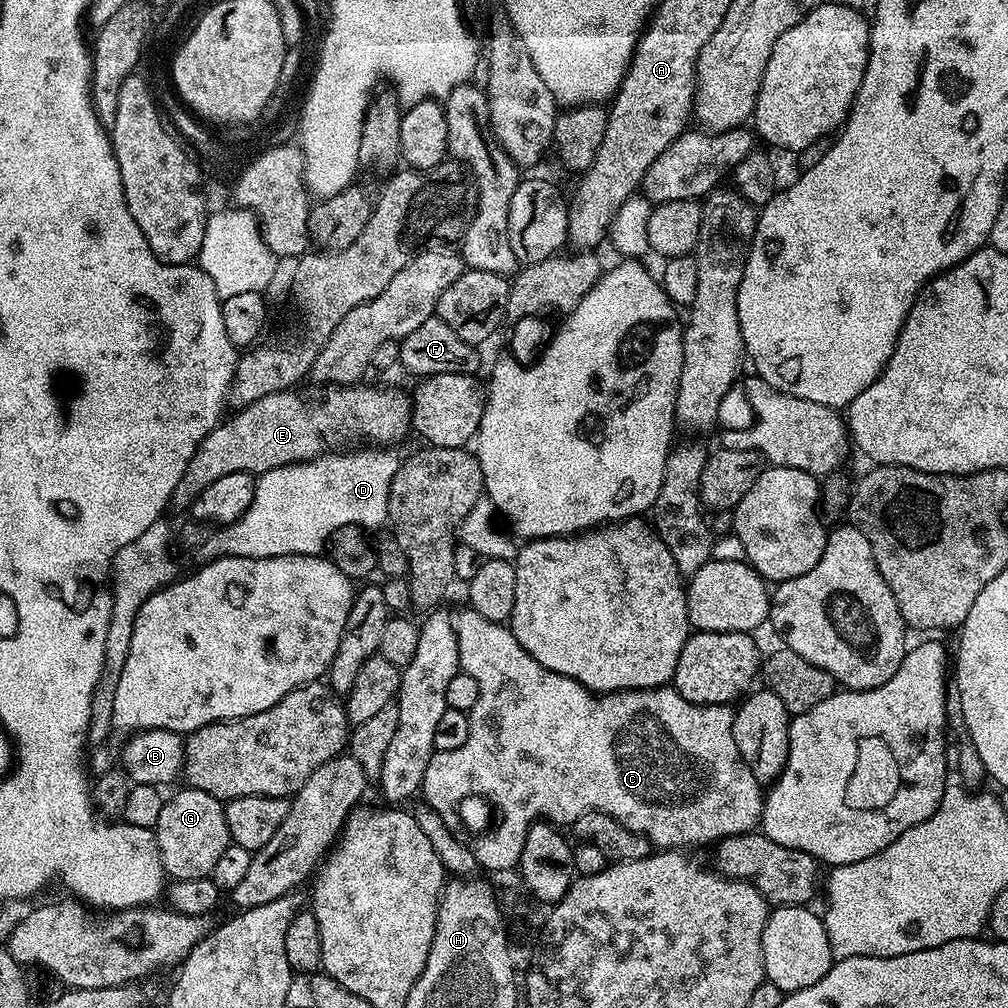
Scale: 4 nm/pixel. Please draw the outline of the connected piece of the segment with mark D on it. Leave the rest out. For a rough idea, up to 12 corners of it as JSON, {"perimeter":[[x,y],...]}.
{"perimeter":[[332,450],[255,477],[250,506],[194,551],[319,556],[379,529],[401,457]]}

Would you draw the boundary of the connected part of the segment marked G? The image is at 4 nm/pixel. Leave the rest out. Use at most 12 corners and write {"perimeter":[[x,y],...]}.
{"perimeter":[[165,799],[154,829],[173,881],[211,877],[230,842],[224,804]]}

